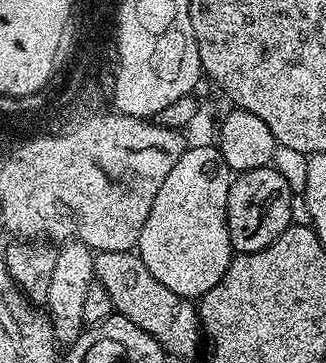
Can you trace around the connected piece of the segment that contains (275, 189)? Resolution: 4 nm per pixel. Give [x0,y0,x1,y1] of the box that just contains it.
[226,165,292,254]

